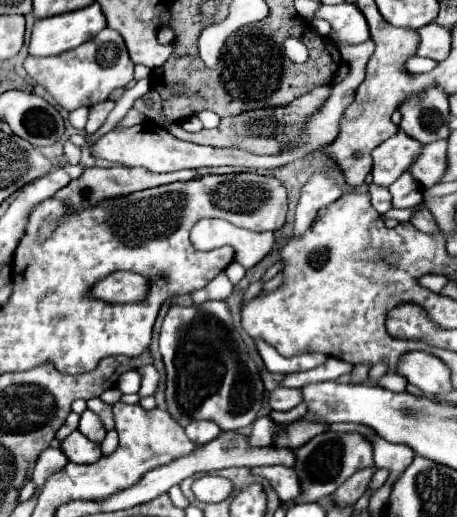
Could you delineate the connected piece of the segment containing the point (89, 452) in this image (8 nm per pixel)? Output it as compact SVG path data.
M74 430L62 444L60 448L64 450L66 458L70 462L76 462L76 464L92 464L96 462L102 452L100 452L100 446L90 442L80 430Z

